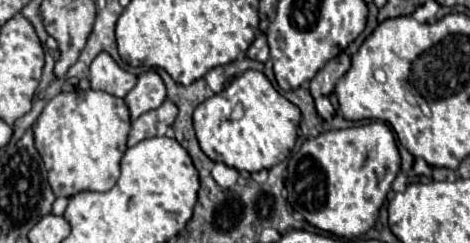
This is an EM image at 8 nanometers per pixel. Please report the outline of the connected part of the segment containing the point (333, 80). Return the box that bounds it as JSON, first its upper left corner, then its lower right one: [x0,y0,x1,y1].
[309,53,350,99]

